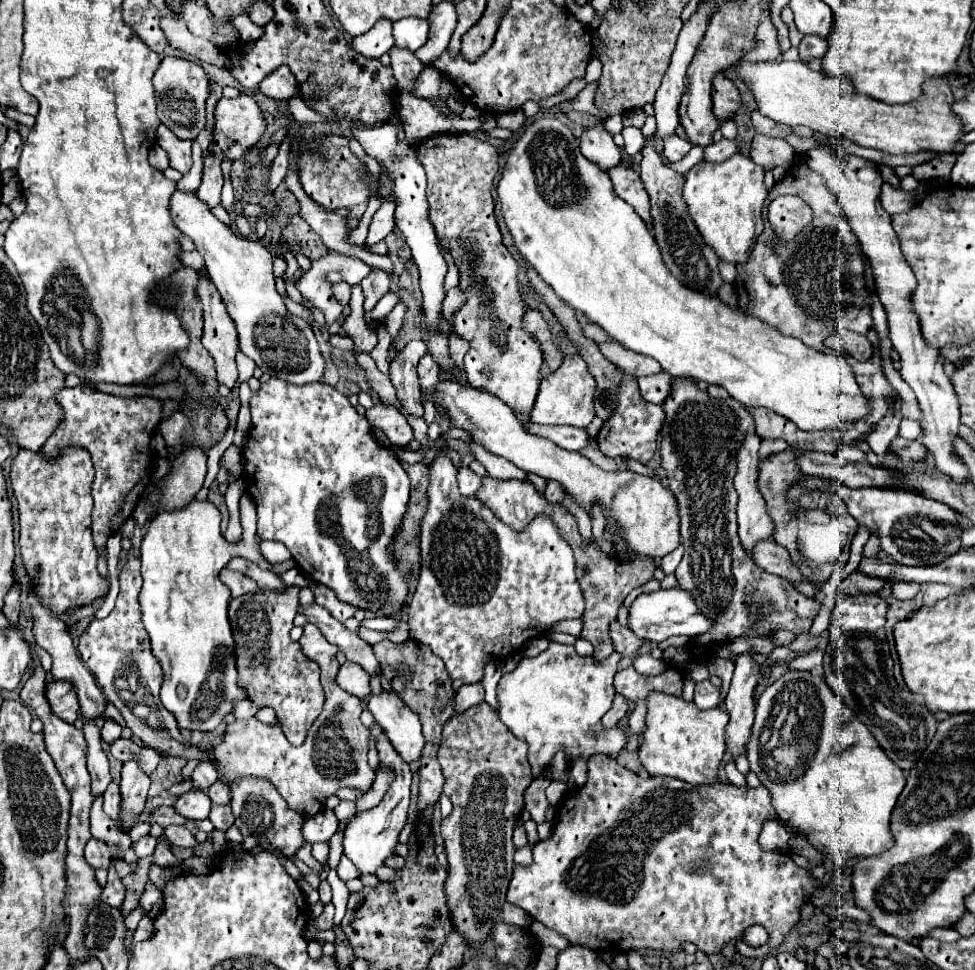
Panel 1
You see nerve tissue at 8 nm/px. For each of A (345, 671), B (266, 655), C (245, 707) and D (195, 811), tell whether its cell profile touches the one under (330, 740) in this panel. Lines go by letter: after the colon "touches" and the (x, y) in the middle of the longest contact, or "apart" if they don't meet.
A: touches (343, 688)
B: touches (305, 735)
C: touches (245, 718)
D: apart

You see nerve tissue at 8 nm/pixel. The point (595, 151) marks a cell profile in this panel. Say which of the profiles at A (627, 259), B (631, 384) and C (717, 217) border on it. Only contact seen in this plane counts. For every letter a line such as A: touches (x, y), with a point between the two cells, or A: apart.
A: touches (588, 158)
B: apart
C: apart

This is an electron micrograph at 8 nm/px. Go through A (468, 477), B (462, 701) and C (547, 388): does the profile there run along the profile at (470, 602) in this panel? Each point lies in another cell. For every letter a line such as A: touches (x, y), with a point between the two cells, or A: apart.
A: touches (459, 489)
B: touches (472, 683)
C: apart

